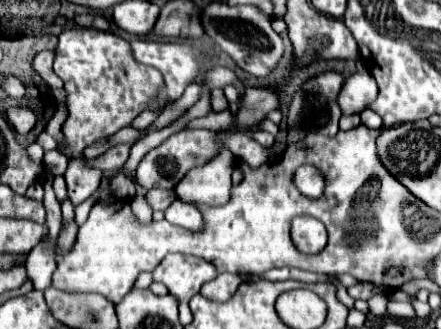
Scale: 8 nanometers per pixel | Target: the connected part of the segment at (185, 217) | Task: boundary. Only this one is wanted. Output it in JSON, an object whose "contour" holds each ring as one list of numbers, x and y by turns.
{"contour":[[174,200,166,210,164,210,164,218,170,222,170,224,176,224,176,226,182,226,182,228,188,228,188,230,200,230,202,228,202,214,190,206,190,204,184,204,180,200]]}

